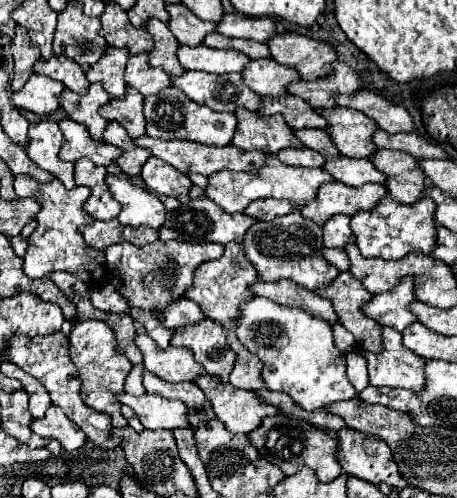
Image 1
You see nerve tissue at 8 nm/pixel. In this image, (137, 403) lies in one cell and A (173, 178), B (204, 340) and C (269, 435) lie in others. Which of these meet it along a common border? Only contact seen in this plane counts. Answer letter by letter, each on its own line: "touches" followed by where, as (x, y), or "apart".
A: apart
B: apart
C: apart

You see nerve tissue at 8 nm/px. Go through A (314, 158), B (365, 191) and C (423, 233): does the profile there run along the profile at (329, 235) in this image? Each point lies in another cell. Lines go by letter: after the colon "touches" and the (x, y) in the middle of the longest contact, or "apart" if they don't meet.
A: apart
B: touches (335, 215)
C: touches (350, 229)

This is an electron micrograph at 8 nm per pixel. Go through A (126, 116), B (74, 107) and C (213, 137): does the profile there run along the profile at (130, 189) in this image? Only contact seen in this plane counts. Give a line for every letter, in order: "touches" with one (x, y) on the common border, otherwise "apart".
A: apart
B: apart
C: apart

